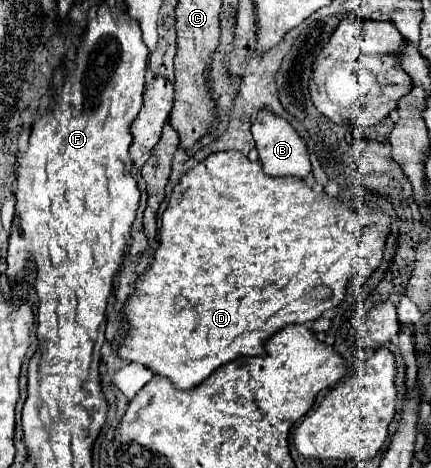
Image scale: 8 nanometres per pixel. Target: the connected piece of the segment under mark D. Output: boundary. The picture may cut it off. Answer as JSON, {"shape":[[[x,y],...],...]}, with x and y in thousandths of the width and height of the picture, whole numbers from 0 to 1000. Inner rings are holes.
{"shape":[[[499,325],[480,333],[471,346],[462,346],[452,359],[443,359],[420,389],[401,402],[397,427],[387,436],[387,449],[378,453],[378,483],[374,483],[374,513],[369,530],[360,538],[360,560],[341,577],[341,585],[318,603],[313,624],[304,628],[290,671],[299,679],[299,718],[276,739],[276,761],[295,765],[299,774],[327,774],[341,786],[350,786],[360,799],[387,803],[411,829],[439,833],[466,821],[494,791],[503,791],[513,778],[536,774],[555,761],[592,761],[615,756],[615,731],[666,692],[708,692],[735,684],[754,662],[787,654],[805,620],[814,611],[814,598],[824,603],[852,603],[861,585],[879,573],[893,538],[893,521],[907,496],[907,466],[875,449],[861,436],[838,436],[833,444],[819,444],[800,436],[791,423],[763,419],[763,415],[735,415],[708,385],[684,385],[684,376],[652,376],[633,380],[619,376],[606,359],[606,350],[592,342],[578,342],[559,325]],[[749,624],[768,624],[759,635]]]}

